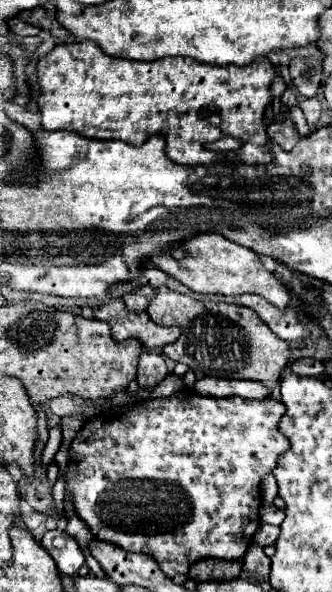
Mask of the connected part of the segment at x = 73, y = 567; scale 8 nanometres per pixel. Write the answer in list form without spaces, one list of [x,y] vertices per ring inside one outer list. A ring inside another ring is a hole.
[[[48,530],[42,536],[42,546],[54,558],[58,570],[66,576],[74,576],[86,562],[82,548],[66,530]]]

